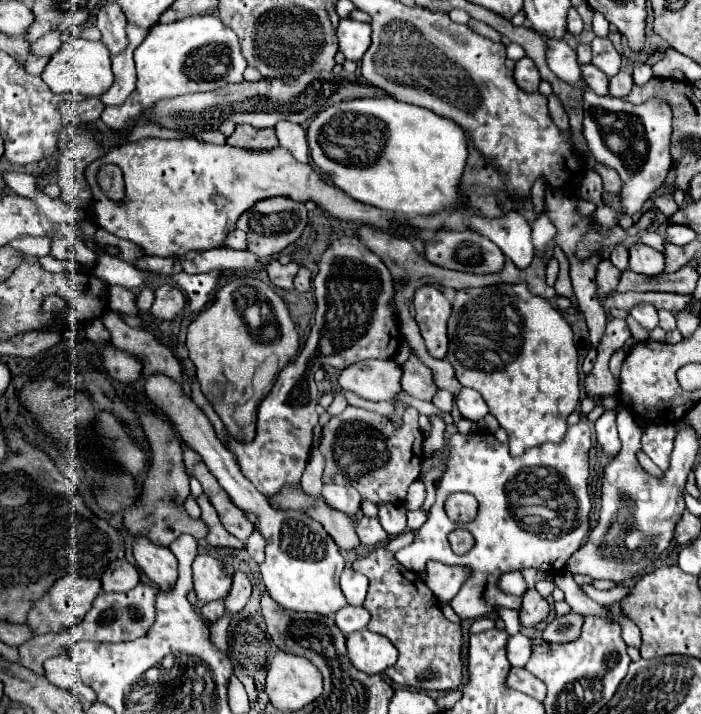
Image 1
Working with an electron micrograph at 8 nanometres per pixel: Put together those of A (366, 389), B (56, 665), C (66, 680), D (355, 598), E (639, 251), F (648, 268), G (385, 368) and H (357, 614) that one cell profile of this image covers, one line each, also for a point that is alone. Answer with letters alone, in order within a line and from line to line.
A G
B C
D
E F
H

